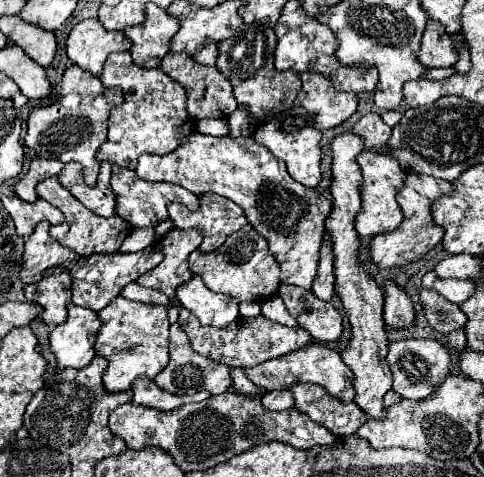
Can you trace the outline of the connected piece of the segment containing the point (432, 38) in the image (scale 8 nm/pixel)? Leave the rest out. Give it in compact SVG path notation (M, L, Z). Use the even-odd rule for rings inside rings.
M427 22L417 60L425 68L449 68L457 62L457 52L453 50L451 38L439 22Z

